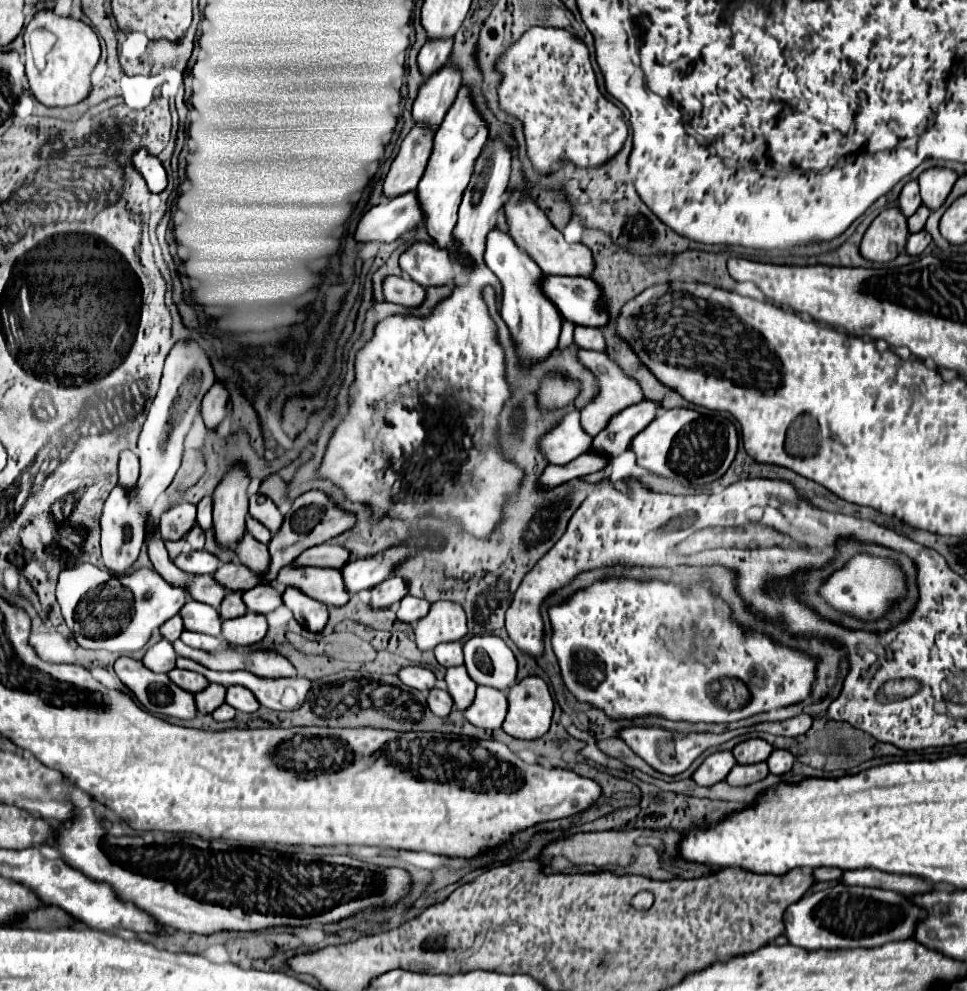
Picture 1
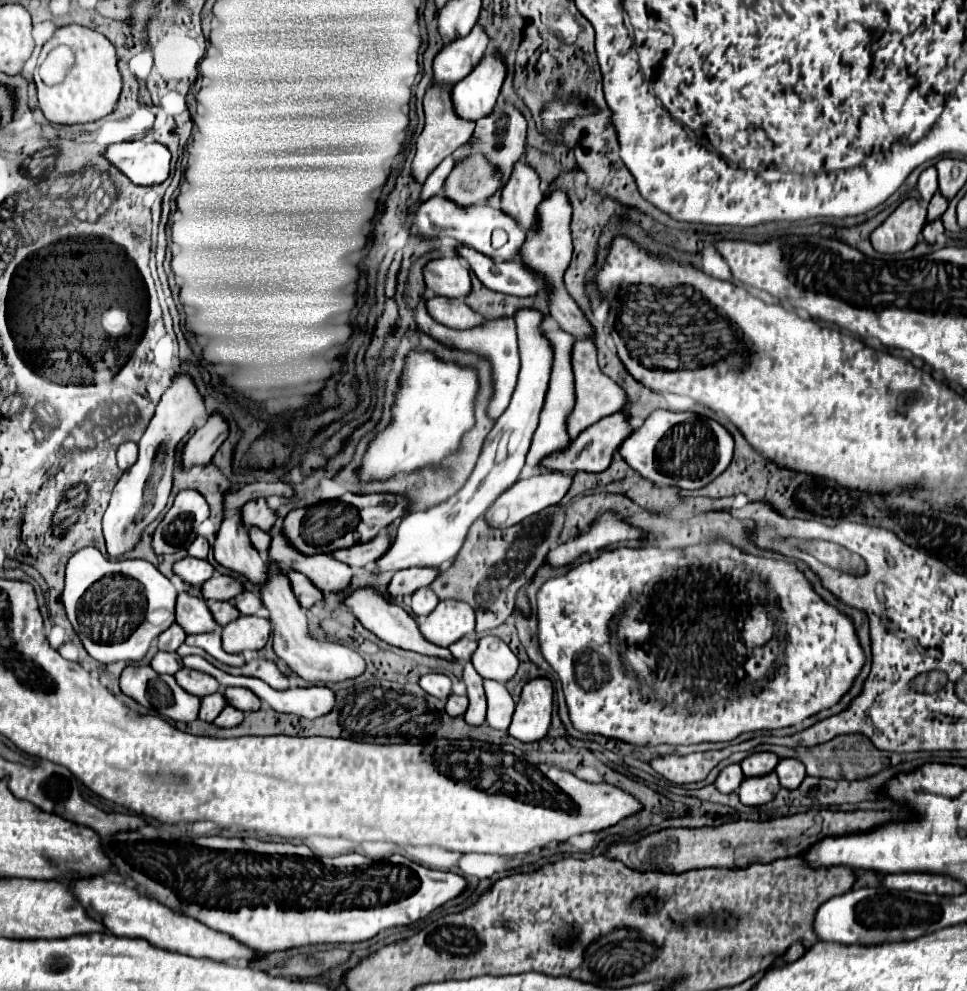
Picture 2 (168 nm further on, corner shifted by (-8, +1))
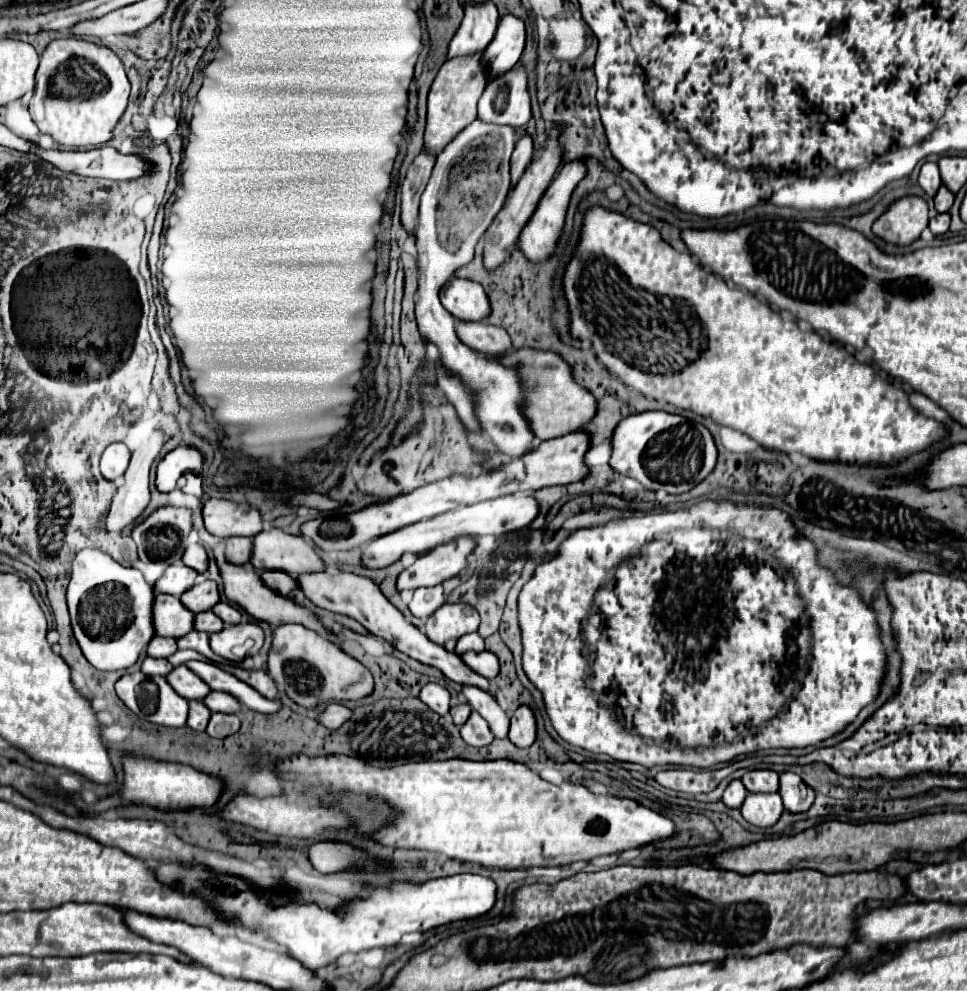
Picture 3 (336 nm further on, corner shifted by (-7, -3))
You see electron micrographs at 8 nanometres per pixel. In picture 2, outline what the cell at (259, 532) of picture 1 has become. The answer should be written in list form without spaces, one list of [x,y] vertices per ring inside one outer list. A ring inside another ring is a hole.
[[[250,527],[248,529],[248,537],[250,537],[250,543],[256,551],[260,551],[260,555],[266,559],[266,551],[270,547],[270,535],[266,531],[258,531],[256,527]]]

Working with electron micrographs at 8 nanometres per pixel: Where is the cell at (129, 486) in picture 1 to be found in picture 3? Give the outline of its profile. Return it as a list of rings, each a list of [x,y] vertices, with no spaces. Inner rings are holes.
[[[113,443],[105,449],[103,457],[101,457],[101,473],[105,479],[117,479],[125,473],[127,465],[129,465],[129,449],[125,443]]]

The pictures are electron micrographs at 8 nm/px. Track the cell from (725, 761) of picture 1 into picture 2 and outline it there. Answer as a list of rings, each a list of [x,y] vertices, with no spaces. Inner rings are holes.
[[[728,765],[716,779],[716,789],[722,791],[722,793],[734,793],[740,783],[744,781],[744,775],[742,775],[742,769],[740,765]]]

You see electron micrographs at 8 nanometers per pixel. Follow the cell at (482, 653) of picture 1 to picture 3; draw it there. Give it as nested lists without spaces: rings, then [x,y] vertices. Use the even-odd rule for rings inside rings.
[[[467,651],[467,653],[463,655],[463,661],[469,663],[469,667],[471,667],[475,673],[483,675],[485,679],[495,679],[495,677],[499,675],[499,667],[501,667],[501,665],[499,665],[497,655],[491,653],[491,651],[481,651],[481,653]]]

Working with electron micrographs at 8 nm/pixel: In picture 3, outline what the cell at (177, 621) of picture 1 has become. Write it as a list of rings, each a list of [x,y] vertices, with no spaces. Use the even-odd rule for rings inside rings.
[[[155,635],[149,643],[149,649],[147,649],[147,655],[149,657],[169,657],[177,651],[177,641],[171,639],[171,637],[159,637]]]

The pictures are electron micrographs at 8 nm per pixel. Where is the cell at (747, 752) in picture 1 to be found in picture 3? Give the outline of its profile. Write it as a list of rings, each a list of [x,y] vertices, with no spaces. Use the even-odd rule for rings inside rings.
[[[753,769],[743,775],[749,793],[775,793],[779,789],[779,773],[773,769]]]

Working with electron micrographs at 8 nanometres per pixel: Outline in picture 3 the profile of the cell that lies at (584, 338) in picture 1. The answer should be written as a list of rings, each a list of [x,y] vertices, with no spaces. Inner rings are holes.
[[[575,159],[559,171],[559,175],[551,181],[551,185],[541,195],[537,209],[533,211],[529,223],[521,229],[521,235],[517,239],[517,249],[525,255],[525,259],[529,259],[529,263],[547,263],[555,255],[563,227],[565,227],[565,215],[569,209],[571,195],[583,177],[585,177],[585,163],[583,159]]]

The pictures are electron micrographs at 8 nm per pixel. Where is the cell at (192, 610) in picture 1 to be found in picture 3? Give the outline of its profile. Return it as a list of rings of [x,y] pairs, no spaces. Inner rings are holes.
[[[155,595],[155,605],[153,605],[153,623],[155,623],[155,633],[161,637],[175,637],[179,639],[181,635],[187,635],[193,631],[193,611],[189,611],[181,599],[173,595]]]

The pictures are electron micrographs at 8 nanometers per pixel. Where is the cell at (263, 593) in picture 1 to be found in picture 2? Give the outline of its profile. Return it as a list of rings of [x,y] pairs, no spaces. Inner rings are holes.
[[[246,591],[246,593],[240,593],[236,595],[234,599],[230,599],[230,603],[242,613],[242,615],[254,615],[260,607],[262,607],[262,601],[256,593],[252,591]]]

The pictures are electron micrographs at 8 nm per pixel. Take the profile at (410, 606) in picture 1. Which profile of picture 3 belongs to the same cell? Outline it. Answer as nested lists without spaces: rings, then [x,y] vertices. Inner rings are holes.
[[[441,585],[423,587],[423,589],[415,589],[413,599],[409,601],[409,611],[419,619],[427,619],[443,603],[445,603],[445,595],[443,595],[443,587]]]

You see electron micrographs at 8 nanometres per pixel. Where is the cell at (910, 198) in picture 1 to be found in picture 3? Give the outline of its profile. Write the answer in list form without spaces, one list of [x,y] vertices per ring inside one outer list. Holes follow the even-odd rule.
[[[925,163],[925,165],[921,167],[919,185],[921,185],[921,189],[923,189],[929,197],[935,197],[937,189],[941,187],[941,177],[939,177],[939,167],[937,167],[937,163]]]

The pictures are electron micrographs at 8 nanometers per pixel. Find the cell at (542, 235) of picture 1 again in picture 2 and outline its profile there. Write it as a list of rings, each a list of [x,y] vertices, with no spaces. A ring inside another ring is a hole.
[[[522,159],[514,163],[510,181],[502,189],[502,211],[518,221],[518,225],[530,231],[538,223],[538,203],[544,199],[540,191],[538,173]]]

